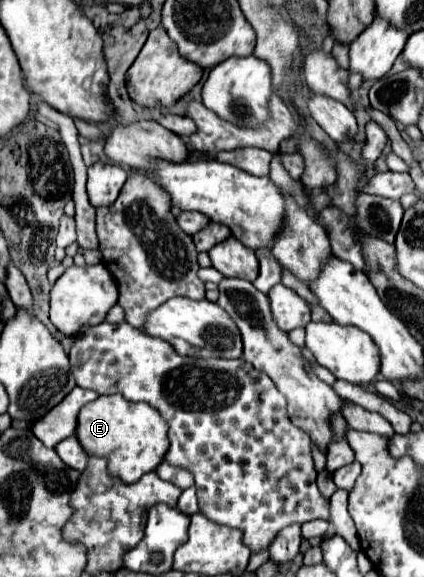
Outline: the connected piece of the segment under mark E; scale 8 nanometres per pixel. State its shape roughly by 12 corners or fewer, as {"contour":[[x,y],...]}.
{"contour":[[99,396],[77,438],[125,484],[169,448],[163,416],[145,402]]}

